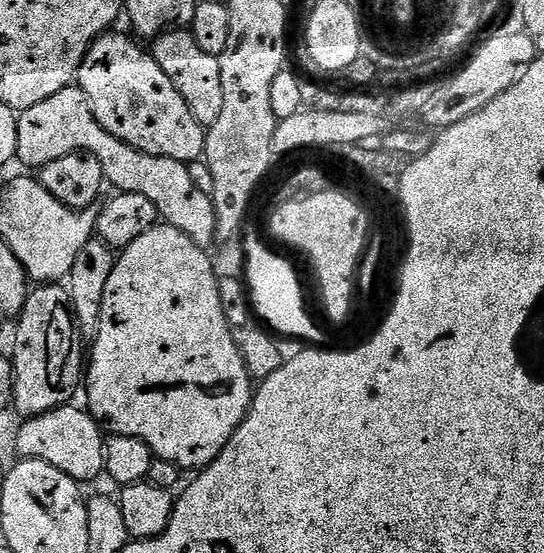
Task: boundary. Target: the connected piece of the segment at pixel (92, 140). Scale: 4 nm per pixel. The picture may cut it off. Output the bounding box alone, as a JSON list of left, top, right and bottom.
[16,84,216,248]

